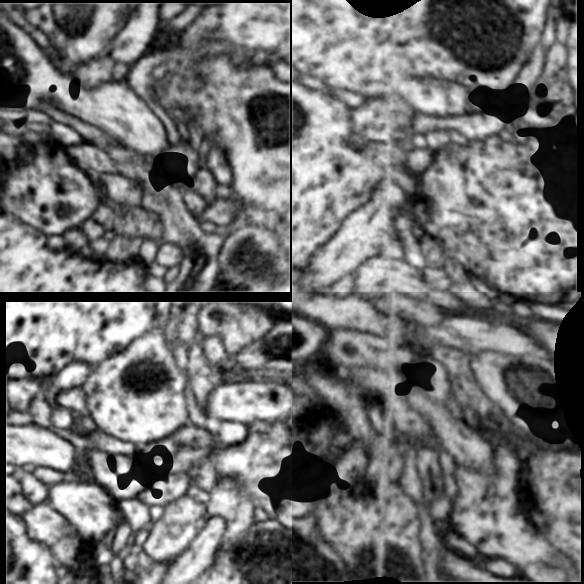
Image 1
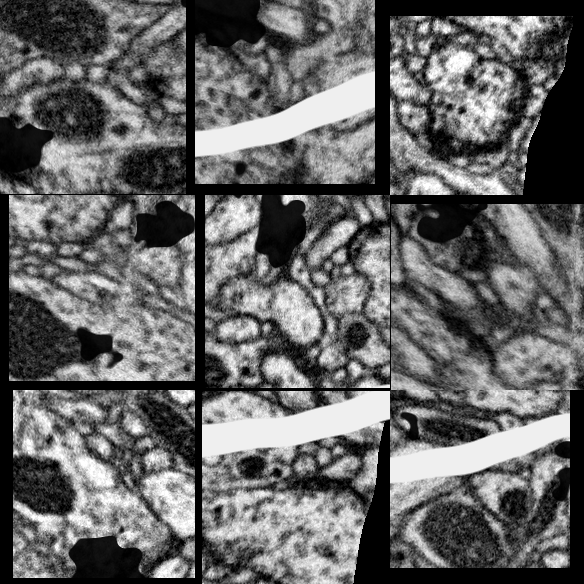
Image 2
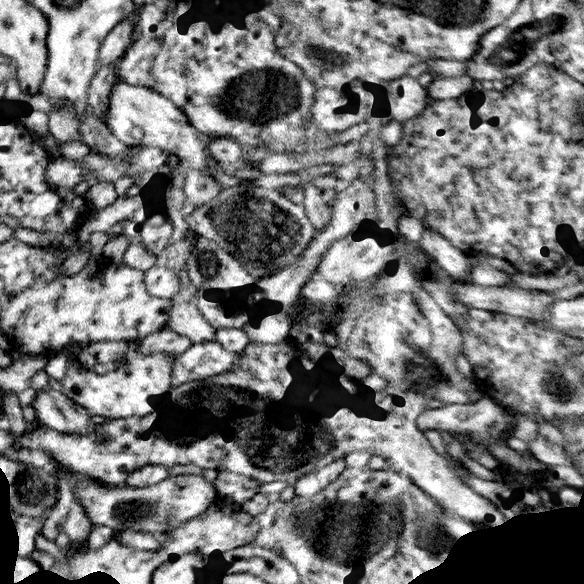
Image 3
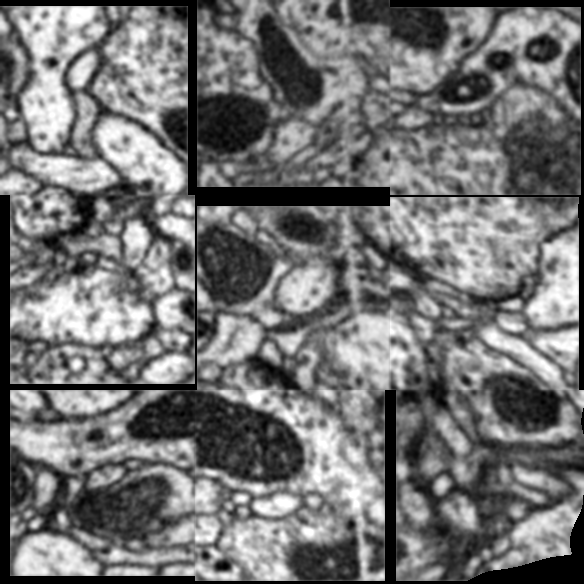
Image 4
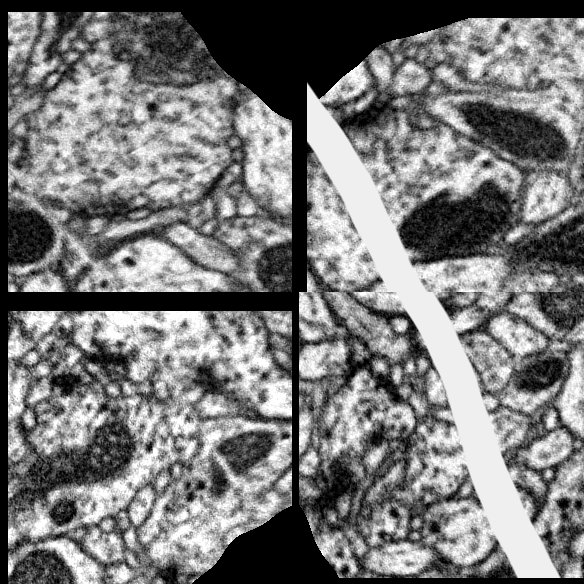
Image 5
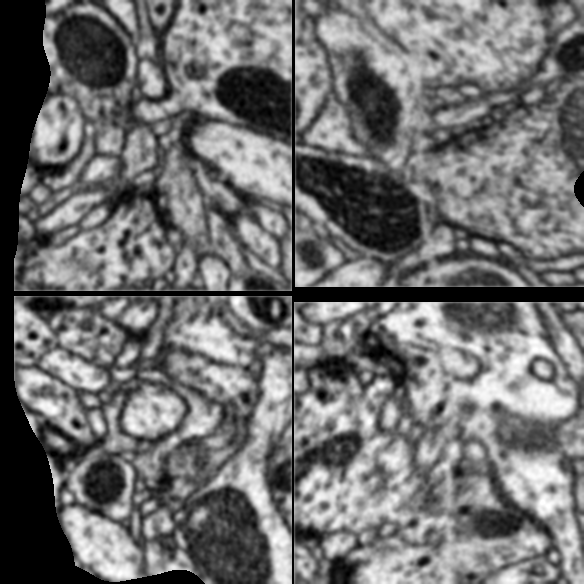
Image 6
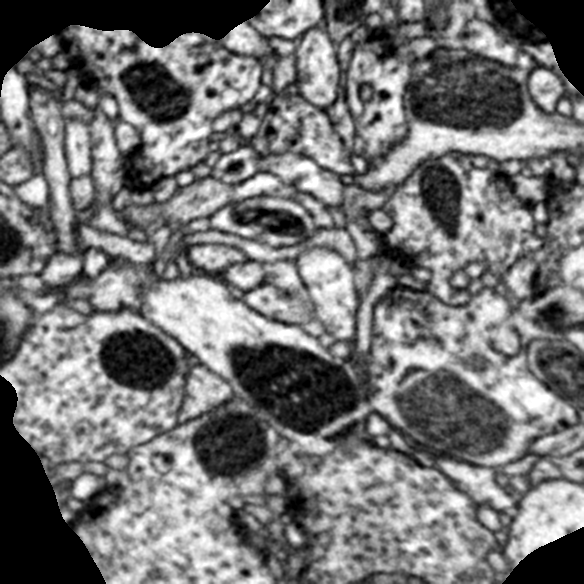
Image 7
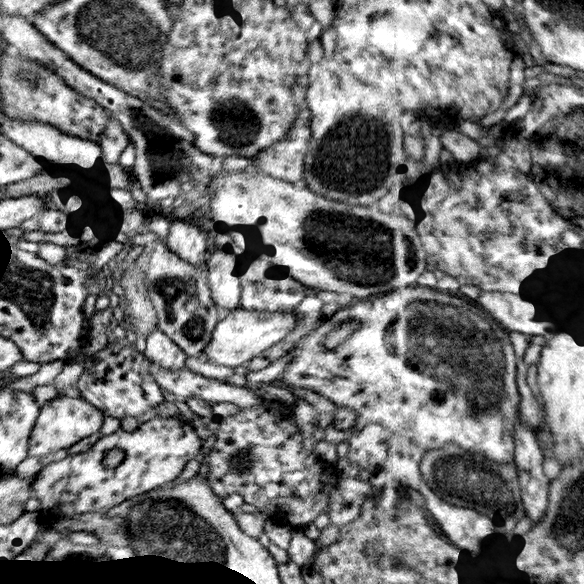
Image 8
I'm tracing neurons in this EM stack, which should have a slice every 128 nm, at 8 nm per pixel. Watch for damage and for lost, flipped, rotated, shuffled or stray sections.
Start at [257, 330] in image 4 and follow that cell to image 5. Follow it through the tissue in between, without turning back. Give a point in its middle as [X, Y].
[574, 404]

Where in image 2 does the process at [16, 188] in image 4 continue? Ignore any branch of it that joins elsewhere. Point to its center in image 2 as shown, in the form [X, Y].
[402, 84]

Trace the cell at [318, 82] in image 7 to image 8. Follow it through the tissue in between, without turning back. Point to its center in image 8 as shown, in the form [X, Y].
[60, 423]

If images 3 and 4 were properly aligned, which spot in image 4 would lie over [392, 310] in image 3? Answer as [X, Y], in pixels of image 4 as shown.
[360, 335]

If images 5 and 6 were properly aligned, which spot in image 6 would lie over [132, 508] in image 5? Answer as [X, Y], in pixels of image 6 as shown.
[330, 533]

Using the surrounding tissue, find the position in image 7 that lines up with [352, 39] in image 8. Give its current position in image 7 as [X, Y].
[145, 493]

